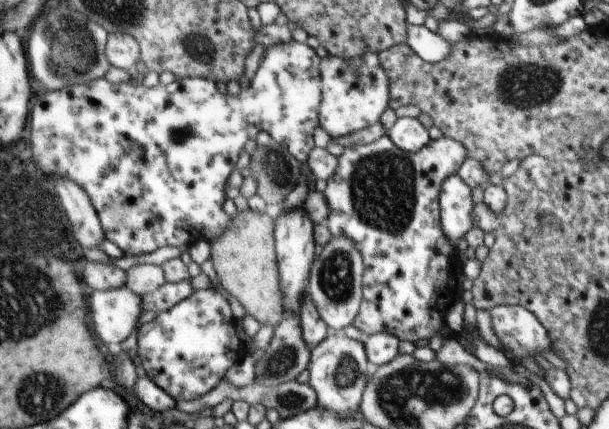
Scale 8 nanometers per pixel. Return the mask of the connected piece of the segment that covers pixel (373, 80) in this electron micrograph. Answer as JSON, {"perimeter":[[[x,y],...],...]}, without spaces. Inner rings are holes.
{"perimeter":[[[368,51],[350,59],[329,54],[320,59],[319,70],[319,126],[330,135],[332,141],[380,121],[382,113],[390,103],[390,79],[379,61],[378,54]]]}

